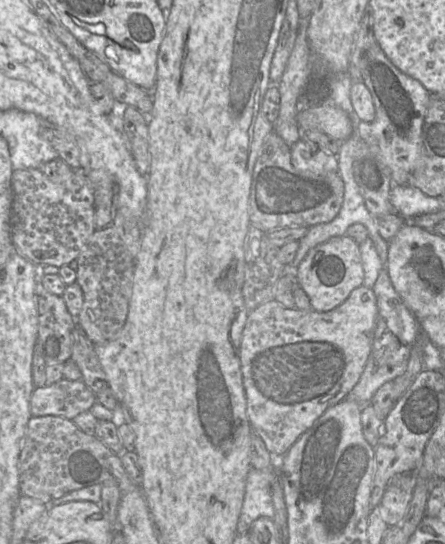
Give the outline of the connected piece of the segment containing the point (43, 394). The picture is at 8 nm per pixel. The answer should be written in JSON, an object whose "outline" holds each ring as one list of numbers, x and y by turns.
{"outline":[[62,378,51,385,35,387,30,412,32,416,54,415,72,420,89,411,96,400,96,394,82,380]]}

